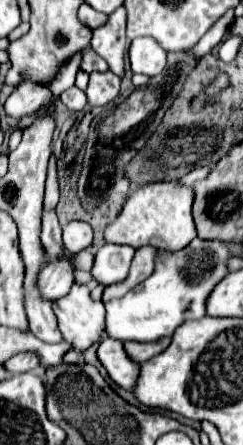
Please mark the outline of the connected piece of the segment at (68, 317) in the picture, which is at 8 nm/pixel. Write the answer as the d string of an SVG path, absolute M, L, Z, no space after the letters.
M73 284L69 294L57 298L53 302L53 312L57 316L59 330L63 340L71 342L77 350L87 350L93 342L105 338L105 308L103 302L93 302L89 296L89 288L85 284Z

